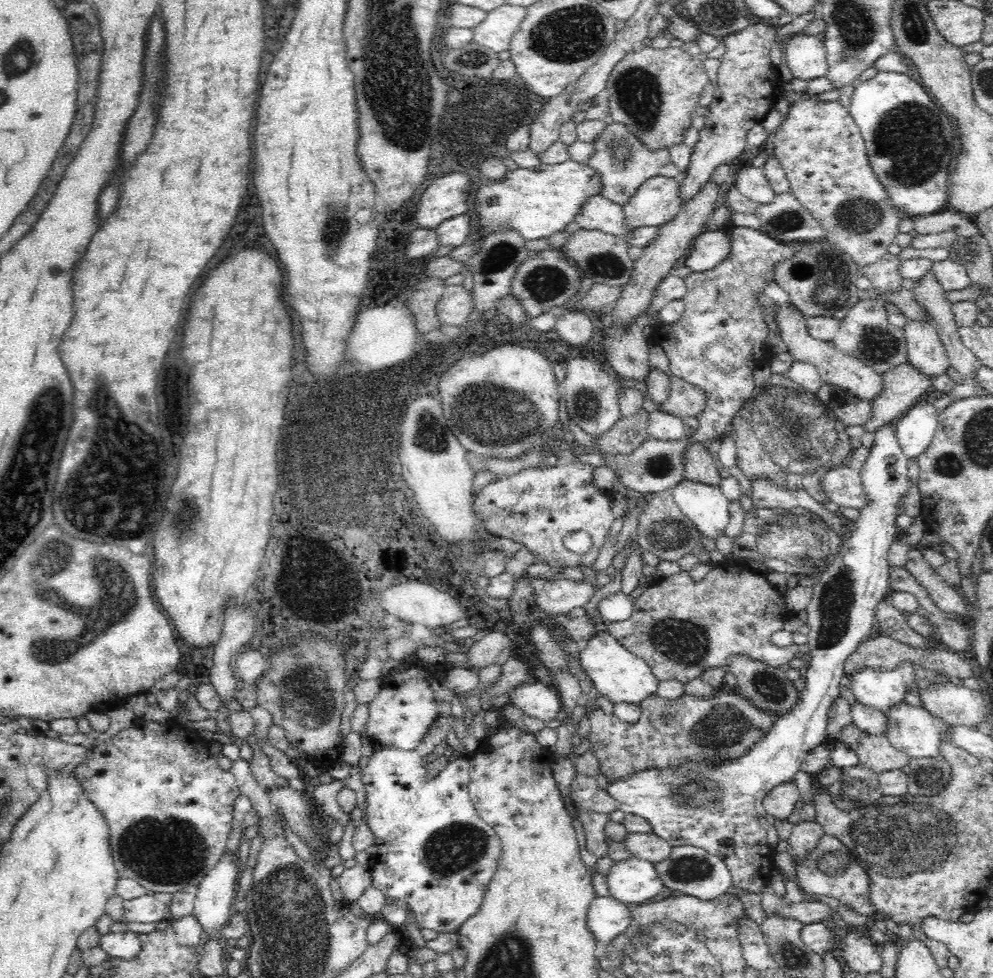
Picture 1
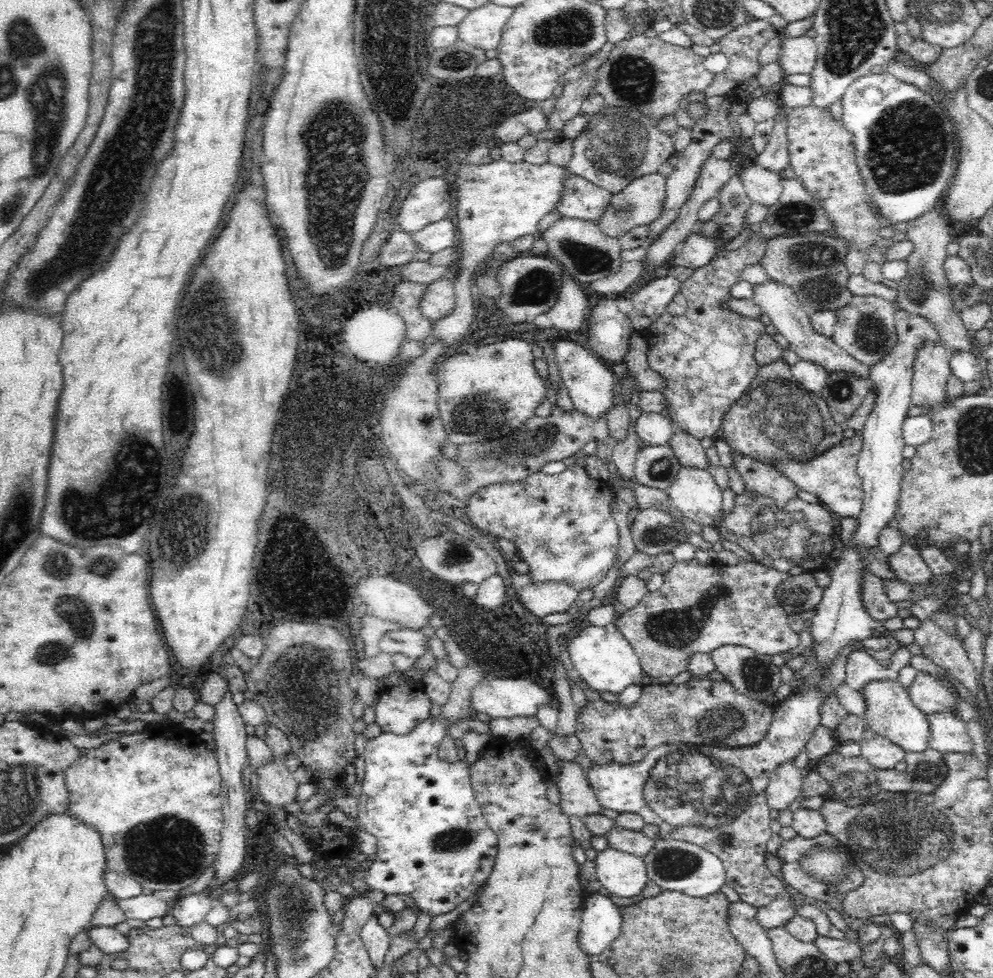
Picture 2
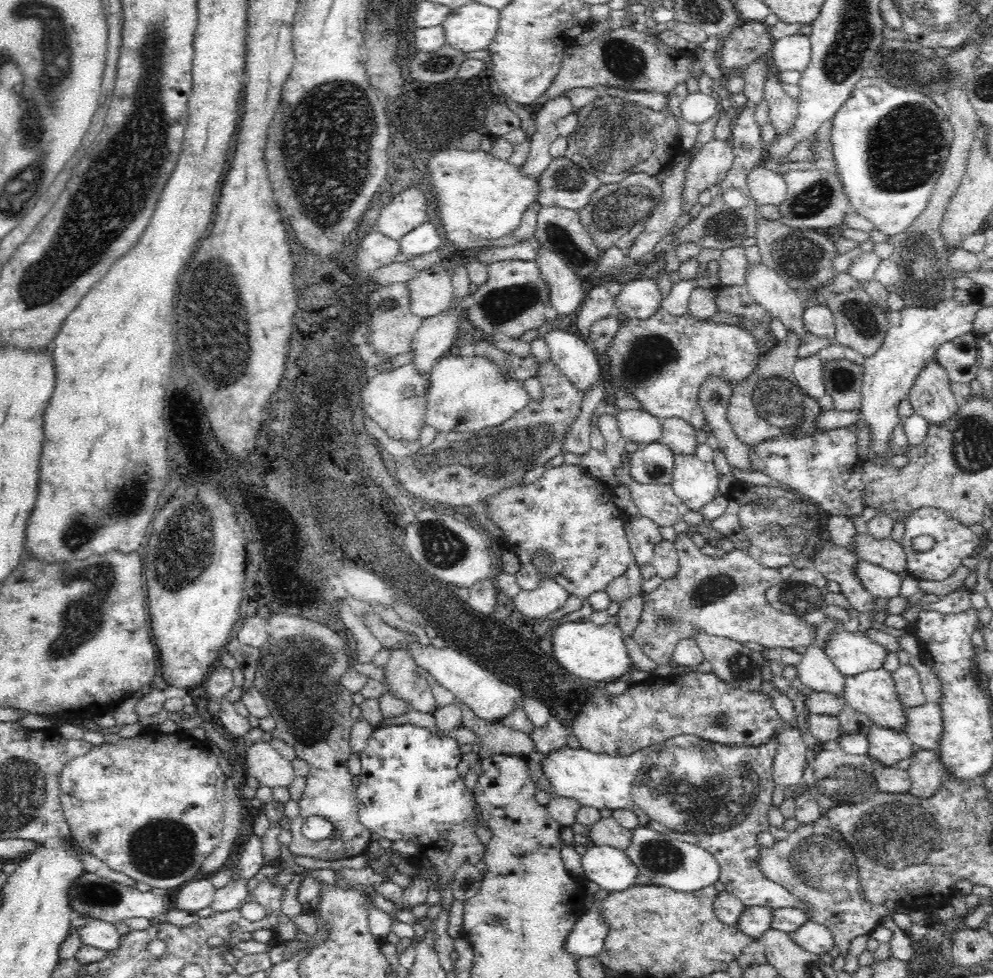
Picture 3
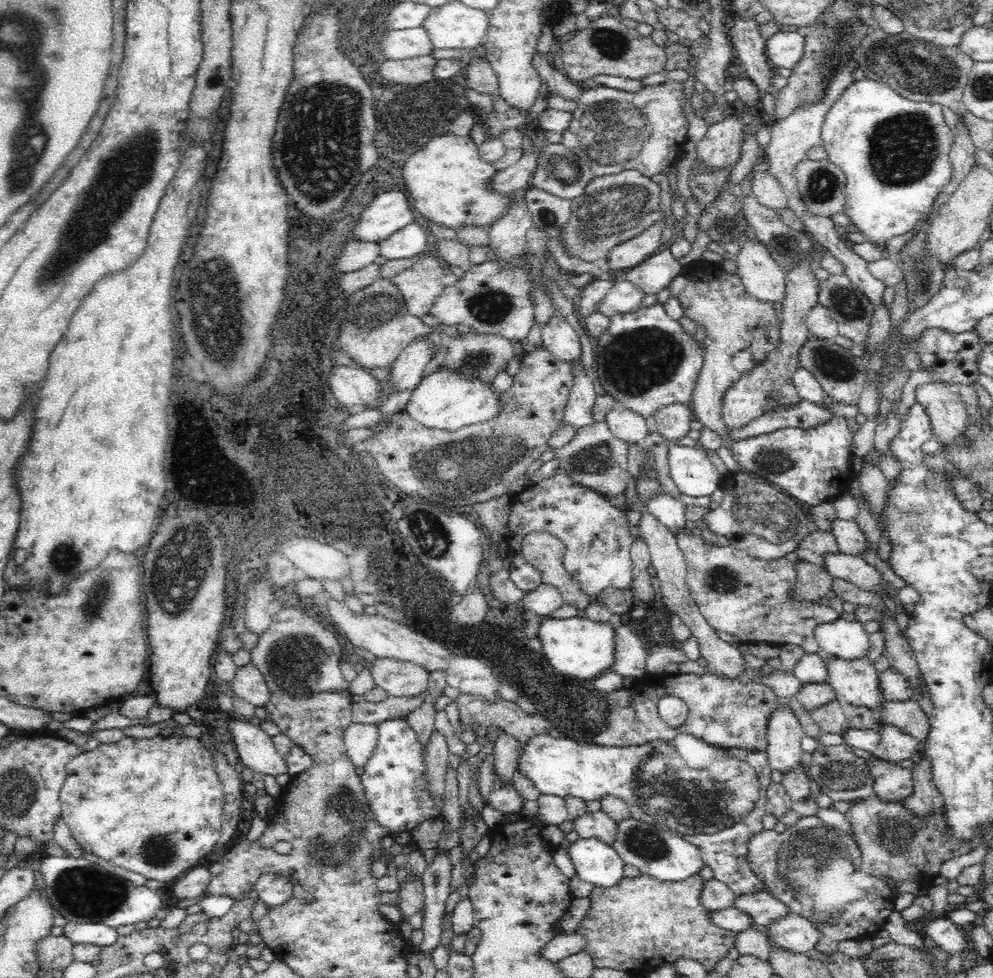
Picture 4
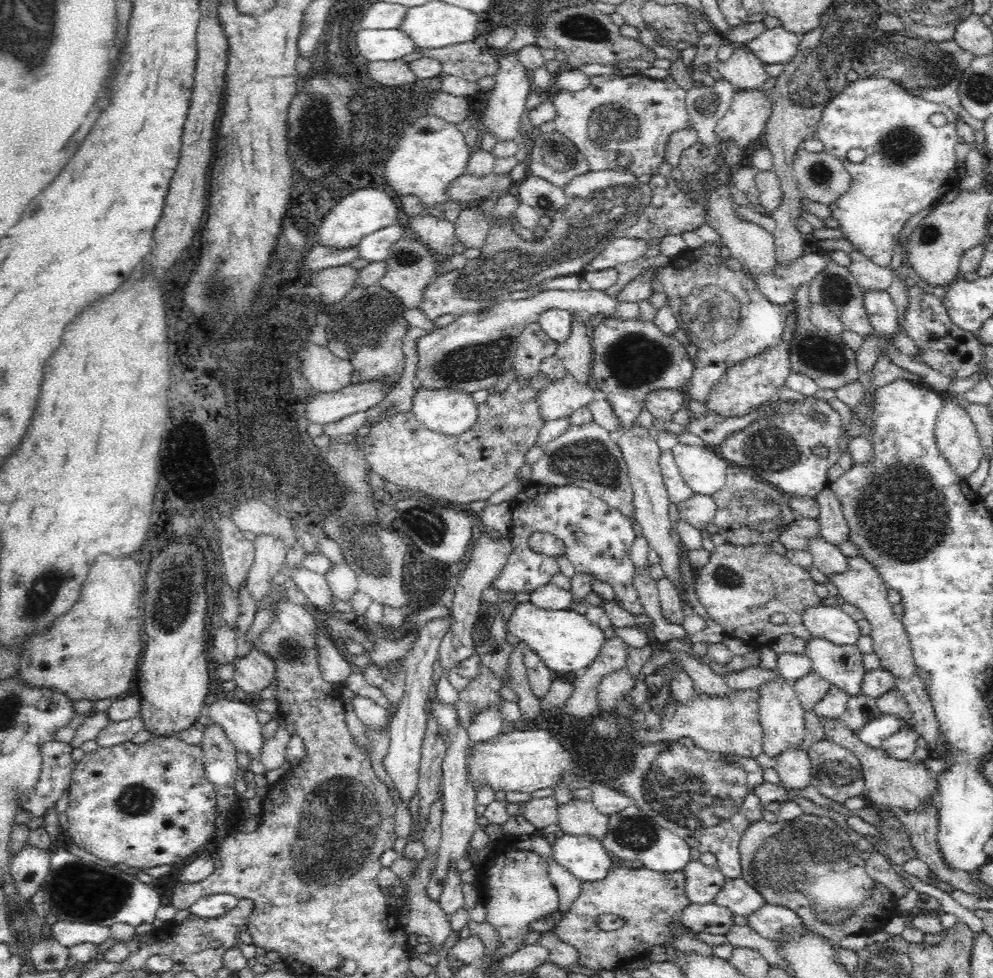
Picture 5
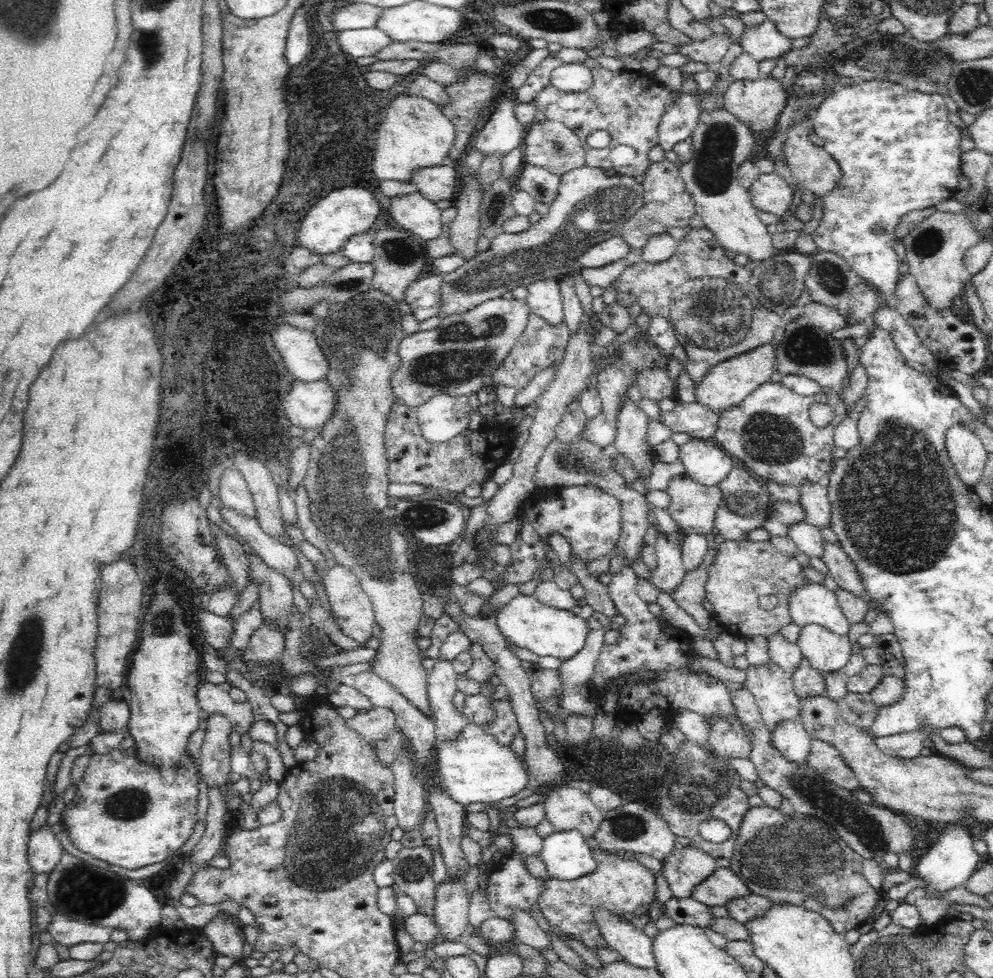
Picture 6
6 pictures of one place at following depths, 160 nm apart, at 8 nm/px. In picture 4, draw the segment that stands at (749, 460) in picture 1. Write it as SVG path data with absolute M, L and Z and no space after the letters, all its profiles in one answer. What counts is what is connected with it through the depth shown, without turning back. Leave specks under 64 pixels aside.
M802 257L785 273L785 300L782 302L780 342L762 362L746 371L726 390L722 398L721 412L726 427L744 428L746 424L752 424L758 416L764 416L766 412L776 412L778 408L790 408L802 402L794 386L793 374L799 367L801 346L810 335L805 318L809 310L819 303L818 293L821 291L821 282L822 280L816 279L812 274L808 257Z

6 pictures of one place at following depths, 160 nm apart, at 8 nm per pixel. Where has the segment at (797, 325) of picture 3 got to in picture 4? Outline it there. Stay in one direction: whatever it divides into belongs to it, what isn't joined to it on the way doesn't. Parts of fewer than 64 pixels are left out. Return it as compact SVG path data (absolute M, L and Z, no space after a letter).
M746 239L735 256L746 292L764 303L784 302L785 273L760 239Z

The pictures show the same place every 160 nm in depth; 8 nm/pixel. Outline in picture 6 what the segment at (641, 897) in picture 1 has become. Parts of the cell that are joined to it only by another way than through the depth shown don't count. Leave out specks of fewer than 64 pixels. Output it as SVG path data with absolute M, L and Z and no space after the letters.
M554 831L544 837L537 856L553 879L575 880L594 873L597 867L593 850L578 831Z

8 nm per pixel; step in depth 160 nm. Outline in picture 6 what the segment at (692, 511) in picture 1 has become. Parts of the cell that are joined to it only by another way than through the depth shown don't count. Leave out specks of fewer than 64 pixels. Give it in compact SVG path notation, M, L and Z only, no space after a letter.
M692 437L679 447L679 459L686 475L706 487L718 486L733 470L731 457L716 445Z

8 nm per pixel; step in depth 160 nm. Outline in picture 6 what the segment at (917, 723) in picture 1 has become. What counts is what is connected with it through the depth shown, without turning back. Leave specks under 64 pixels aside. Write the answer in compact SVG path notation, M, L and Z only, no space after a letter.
M815 624L801 628L797 645L812 667L824 674L842 670L852 654L847 634L838 635Z

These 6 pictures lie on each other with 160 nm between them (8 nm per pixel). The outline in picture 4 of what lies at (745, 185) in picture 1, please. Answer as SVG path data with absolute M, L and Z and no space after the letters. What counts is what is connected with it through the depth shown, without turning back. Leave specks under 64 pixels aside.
M756 171L752 174L750 192L754 193L759 204L776 212L787 208L787 194L769 171Z

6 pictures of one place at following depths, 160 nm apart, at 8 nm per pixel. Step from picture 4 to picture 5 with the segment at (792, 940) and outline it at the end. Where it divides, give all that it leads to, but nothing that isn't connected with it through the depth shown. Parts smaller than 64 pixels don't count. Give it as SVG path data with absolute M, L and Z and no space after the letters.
M764 904L762 908L758 908L756 912L752 912L750 916L746 916L747 926L750 926L757 934L763 938L773 940L779 943L784 936L784 931L788 931L795 940L800 936L804 936L804 922L798 915L788 908Z

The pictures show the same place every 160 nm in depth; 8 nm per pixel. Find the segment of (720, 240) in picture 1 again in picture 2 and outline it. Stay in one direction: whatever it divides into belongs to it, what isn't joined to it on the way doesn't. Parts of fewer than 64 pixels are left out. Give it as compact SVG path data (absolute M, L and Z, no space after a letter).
M694 232L684 240L673 258L673 262L675 265L696 270L706 266L716 257L719 249L720 243L716 240Z

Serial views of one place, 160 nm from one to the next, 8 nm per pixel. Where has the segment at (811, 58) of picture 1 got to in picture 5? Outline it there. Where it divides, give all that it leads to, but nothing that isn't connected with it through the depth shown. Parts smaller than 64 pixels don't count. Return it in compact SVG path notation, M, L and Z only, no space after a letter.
M781 26L766 29L745 46L764 65L786 65L796 56L800 41L801 36Z

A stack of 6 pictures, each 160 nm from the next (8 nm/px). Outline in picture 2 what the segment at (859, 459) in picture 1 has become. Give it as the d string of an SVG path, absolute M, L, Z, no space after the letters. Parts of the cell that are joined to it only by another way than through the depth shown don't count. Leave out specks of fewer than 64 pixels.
M860 437L844 438L837 447L830 448L830 451L822 453L822 456L810 460L810 464L796 464L794 460L784 460L774 464L774 469L794 482L798 489L817 496L820 504L829 508L836 517L858 518L864 502L863 483L857 474L857 463L862 448L863 441Z

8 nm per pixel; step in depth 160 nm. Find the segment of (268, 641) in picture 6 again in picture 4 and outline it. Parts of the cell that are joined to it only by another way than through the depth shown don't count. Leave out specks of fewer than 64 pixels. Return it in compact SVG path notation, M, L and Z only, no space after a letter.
M252 663L240 667L230 684L238 697L255 707L268 704L269 690L266 679Z

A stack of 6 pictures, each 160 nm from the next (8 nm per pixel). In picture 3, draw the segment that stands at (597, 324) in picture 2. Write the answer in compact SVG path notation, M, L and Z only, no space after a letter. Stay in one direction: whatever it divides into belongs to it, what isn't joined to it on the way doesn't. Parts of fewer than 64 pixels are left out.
M604 285L593 287L582 301L580 310L576 313L577 327L581 336L588 341L589 328L601 318L606 318L616 313L614 304L615 297L608 292Z

